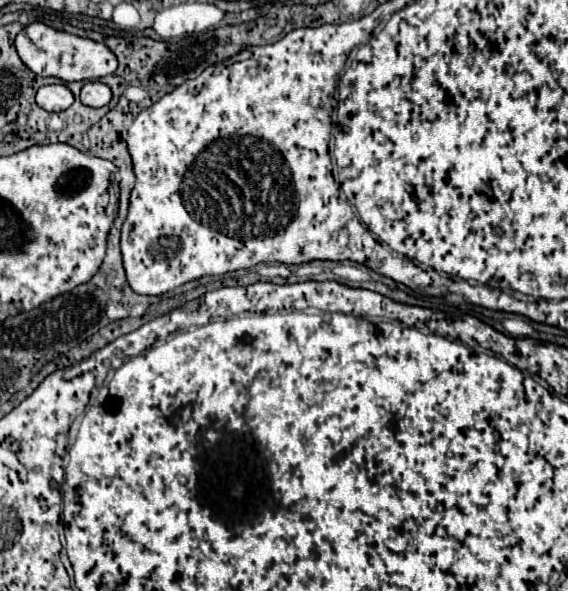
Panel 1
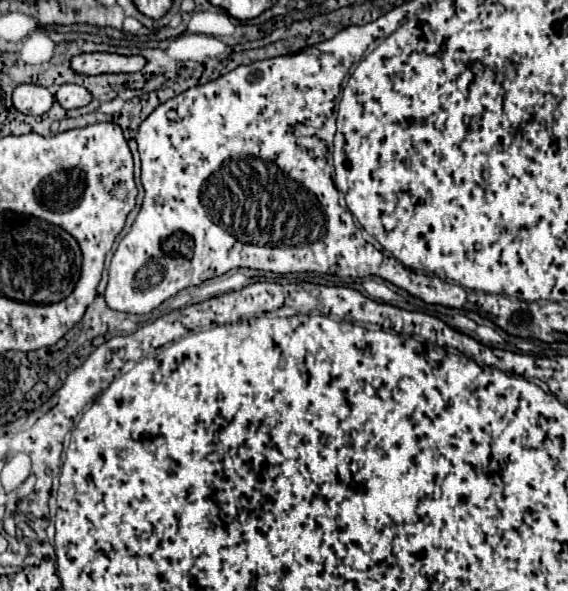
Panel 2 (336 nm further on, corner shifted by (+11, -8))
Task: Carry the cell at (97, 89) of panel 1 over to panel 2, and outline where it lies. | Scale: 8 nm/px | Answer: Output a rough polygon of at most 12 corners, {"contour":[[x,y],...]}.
{"contour":[[62,85],[56,101],[64,109],[78,109],[92,101],[88,89]]}

